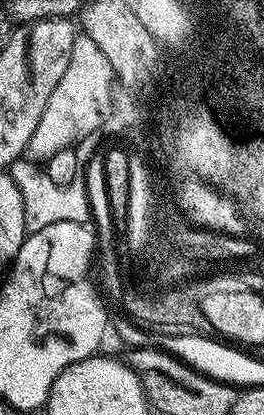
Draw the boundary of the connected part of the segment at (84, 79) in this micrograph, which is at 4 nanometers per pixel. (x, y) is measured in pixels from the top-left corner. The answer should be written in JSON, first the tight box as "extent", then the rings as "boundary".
{"extent":[27,34,102,161],"boundary":[[[80,34],[71,51],[71,65],[63,77],[59,77],[59,85],[51,93],[51,101],[47,101],[47,109],[43,109],[43,117],[39,117],[39,125],[35,125],[35,133],[31,133],[31,141],[27,152],[28,158],[34,161],[48,161],[65,149],[77,145],[91,133],[97,133],[102,127],[97,124],[97,51],[99,45],[91,36]]]}

